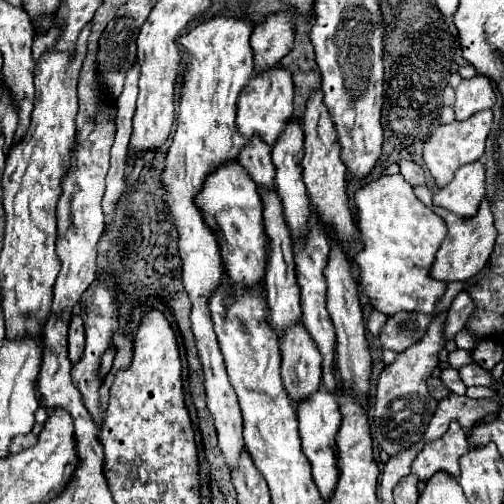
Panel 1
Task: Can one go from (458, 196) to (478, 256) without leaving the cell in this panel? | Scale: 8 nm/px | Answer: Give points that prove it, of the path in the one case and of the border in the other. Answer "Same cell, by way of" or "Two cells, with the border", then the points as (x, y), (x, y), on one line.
Two cells, with the border (435, 206), (446, 209), (446, 211), (455, 213), (460, 217), (470, 218), (476, 216), (480, 203), (487, 198)

